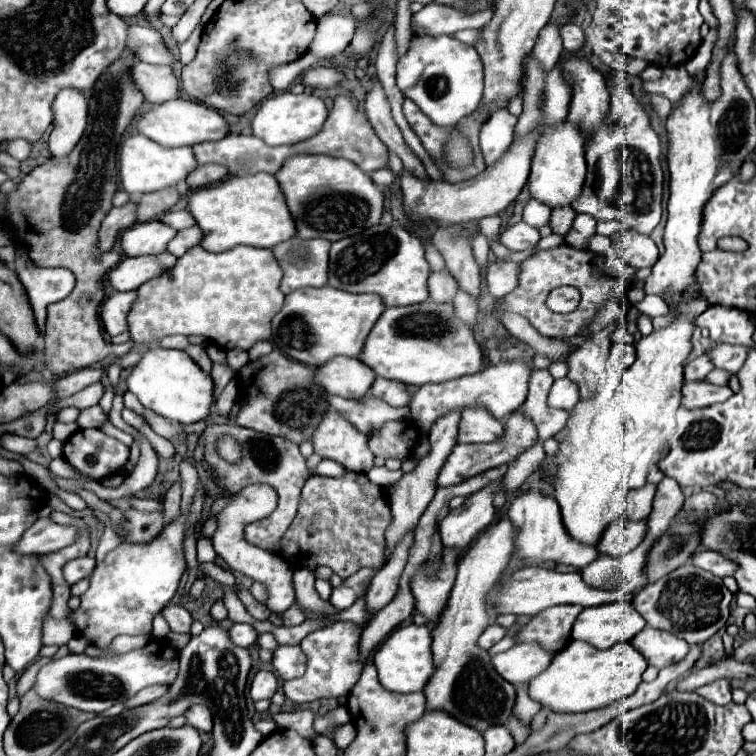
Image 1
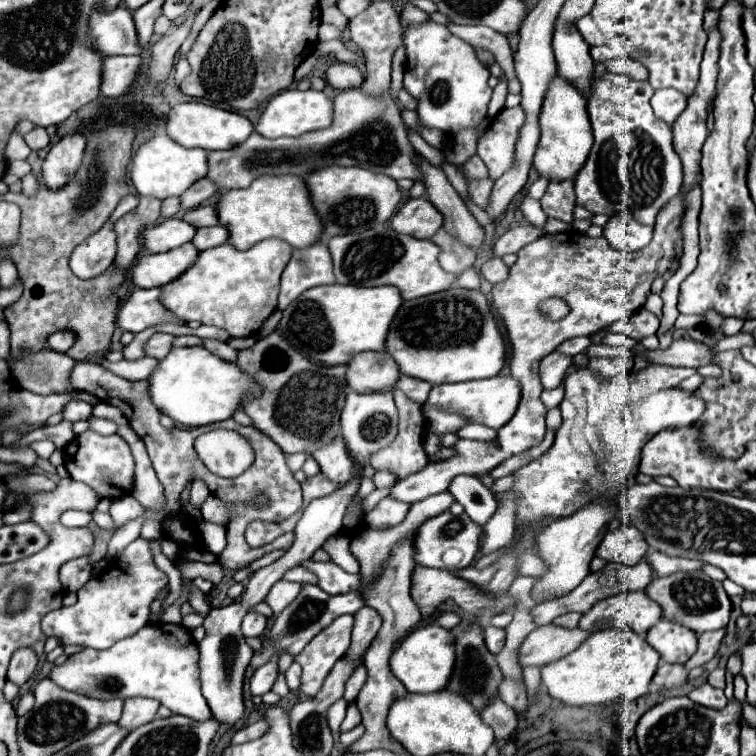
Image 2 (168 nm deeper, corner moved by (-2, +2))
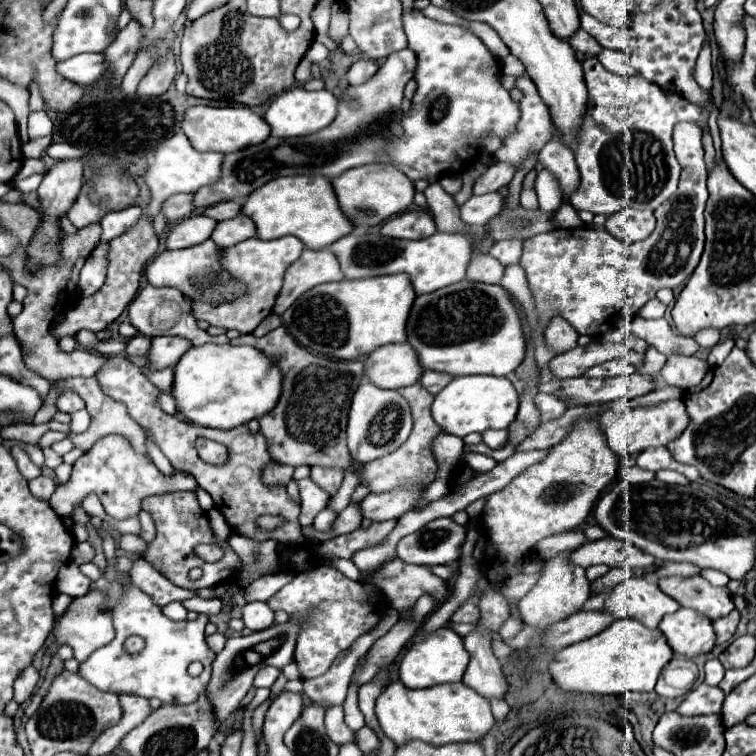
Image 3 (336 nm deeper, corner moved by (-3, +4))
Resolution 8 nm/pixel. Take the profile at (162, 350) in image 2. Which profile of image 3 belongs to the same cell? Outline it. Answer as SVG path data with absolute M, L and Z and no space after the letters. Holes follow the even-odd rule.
M138 334L138 336L134 336L134 338L128 340L128 344L126 344L126 354L128 354L128 356L142 356L142 354L148 352L148 346L150 346L150 340L148 340L146 336Z

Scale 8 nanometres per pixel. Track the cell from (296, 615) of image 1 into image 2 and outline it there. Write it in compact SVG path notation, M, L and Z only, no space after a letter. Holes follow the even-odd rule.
M273 656L267 664L263 664L261 668L255 670L255 674L251 676L251 694L253 696L263 696L271 690L273 682L277 678L277 658Z

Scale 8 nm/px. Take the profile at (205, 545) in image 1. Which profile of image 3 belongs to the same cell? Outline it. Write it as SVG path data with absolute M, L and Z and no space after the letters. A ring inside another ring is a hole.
M212 508L212 510L208 512L208 518L210 518L210 524L212 524L212 530L214 530L216 538L226 540L226 538L232 534L232 530L230 530L228 522L224 520L224 516L222 516L222 514L220 514L216 508Z

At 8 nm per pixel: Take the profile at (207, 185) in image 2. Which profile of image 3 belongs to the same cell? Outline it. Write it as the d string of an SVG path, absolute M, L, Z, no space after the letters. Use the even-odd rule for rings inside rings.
M174 194L172 198L164 200L164 206L160 212L166 216L168 224L176 224L176 222L184 220L186 216L190 216L192 210L194 210L192 194Z

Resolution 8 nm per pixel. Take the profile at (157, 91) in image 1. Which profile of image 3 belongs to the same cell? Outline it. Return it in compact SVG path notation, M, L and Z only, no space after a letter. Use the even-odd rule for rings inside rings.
M76 54L64 62L58 62L56 70L70 82L90 86L106 74L106 64L102 54Z

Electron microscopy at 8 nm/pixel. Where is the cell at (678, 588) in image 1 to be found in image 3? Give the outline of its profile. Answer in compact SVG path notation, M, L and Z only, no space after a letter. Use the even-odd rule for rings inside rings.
M670 576L670 578L660 578L658 584L668 596L678 600L684 608L694 608L706 614L710 620L722 618L734 610L730 590L726 586L712 586L700 576L692 578Z

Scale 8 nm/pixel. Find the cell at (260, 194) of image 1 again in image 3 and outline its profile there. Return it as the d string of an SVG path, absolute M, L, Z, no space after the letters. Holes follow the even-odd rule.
M284 176L270 180L248 196L242 212L254 220L258 238L274 240L292 234L310 250L328 248L336 238L344 238L354 230L352 222L344 218L344 212L336 202L330 178L324 176Z

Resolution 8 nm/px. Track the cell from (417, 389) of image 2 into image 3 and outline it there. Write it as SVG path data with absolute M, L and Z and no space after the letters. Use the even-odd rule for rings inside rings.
M426 370L420 378L420 384L430 392L430 394L438 394L454 376L452 374L440 374L434 370Z

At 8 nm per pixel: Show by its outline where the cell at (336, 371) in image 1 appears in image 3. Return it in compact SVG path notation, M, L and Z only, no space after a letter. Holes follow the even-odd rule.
M408 342L380 346L380 350L374 350L364 364L364 374L370 382L392 390L412 386L424 372L420 360L416 358L416 350L412 350Z

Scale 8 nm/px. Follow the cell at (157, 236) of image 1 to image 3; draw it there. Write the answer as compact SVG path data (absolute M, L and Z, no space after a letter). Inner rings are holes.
M192 216L178 224L172 224L168 238L166 238L166 248L178 250L178 248L202 244L204 240L208 240L212 236L212 230L216 228L216 224L218 222L208 216Z

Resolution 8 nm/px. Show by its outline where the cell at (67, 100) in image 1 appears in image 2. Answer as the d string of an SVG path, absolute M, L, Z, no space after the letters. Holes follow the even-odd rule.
M81 132L65 134L53 148L49 150L43 162L43 180L47 188L61 188L71 180L75 170L81 164L85 148L85 136Z

